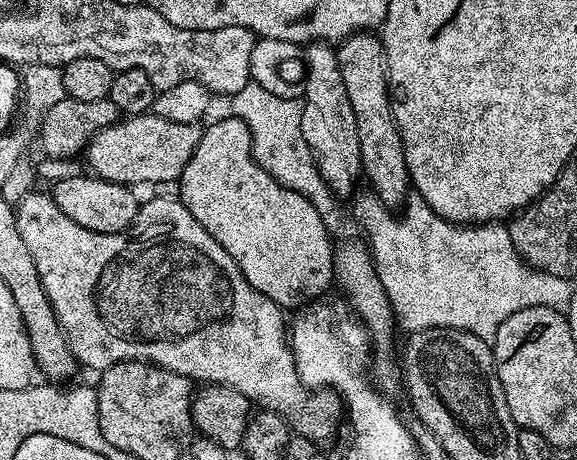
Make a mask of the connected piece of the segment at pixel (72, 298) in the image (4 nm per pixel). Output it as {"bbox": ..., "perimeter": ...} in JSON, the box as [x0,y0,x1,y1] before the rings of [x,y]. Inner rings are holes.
{"bbox":[16,190,343,439],"perimeter":[[[30,190],[29,194],[24,195],[20,203],[16,204],[19,233],[23,237],[23,245],[31,249],[31,257],[35,261],[35,269],[39,269],[43,289],[55,309],[55,317],[59,321],[65,340],[69,342],[69,348],[73,350],[73,358],[80,366],[82,363],[83,366],[90,367],[94,373],[100,373],[111,365],[125,363],[129,359],[140,363],[154,363],[157,367],[173,371],[177,375],[185,375],[190,381],[196,381],[198,384],[230,387],[243,393],[243,397],[260,405],[264,410],[283,416],[290,428],[296,434],[298,431],[305,439],[329,439],[336,433],[337,422],[340,419],[342,422],[343,419],[343,400],[332,389],[317,389],[311,393],[310,388],[306,387],[305,382],[301,380],[301,375],[293,360],[293,349],[289,345],[286,312],[278,303],[271,301],[271,297],[263,297],[259,289],[255,289],[247,282],[239,265],[235,265],[231,253],[227,253],[227,249],[223,249],[223,245],[219,245],[219,241],[215,241],[215,237],[211,237],[211,233],[207,233],[207,229],[203,229],[203,225],[199,225],[195,217],[191,217],[191,213],[185,208],[180,198],[149,199],[146,203],[144,200],[138,206],[135,221],[128,229],[119,233],[95,233],[91,229],[83,229],[75,225],[75,221],[71,221],[71,217],[67,217],[61,212],[59,205],[55,205],[52,194],[45,192],[44,195],[43,192],[37,190]]]}

